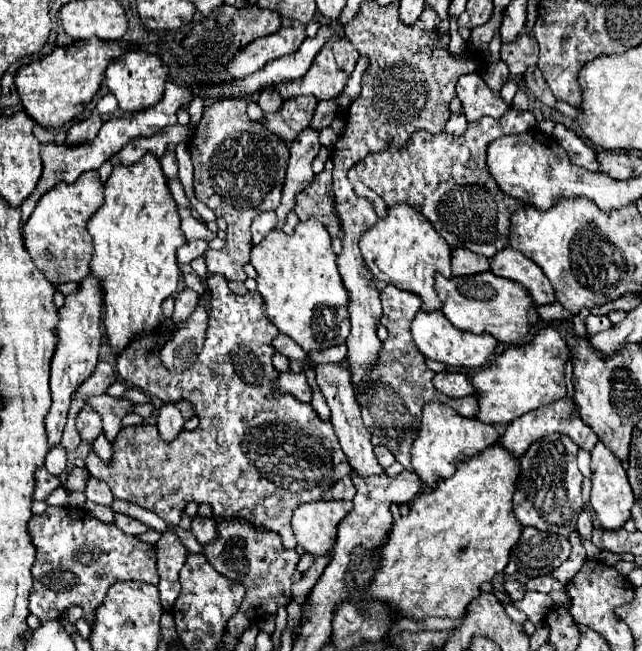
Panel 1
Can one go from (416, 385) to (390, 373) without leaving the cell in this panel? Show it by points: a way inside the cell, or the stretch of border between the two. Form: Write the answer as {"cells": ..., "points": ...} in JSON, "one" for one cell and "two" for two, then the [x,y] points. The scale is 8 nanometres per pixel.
{"cells":"one","points":[[404,375]]}

